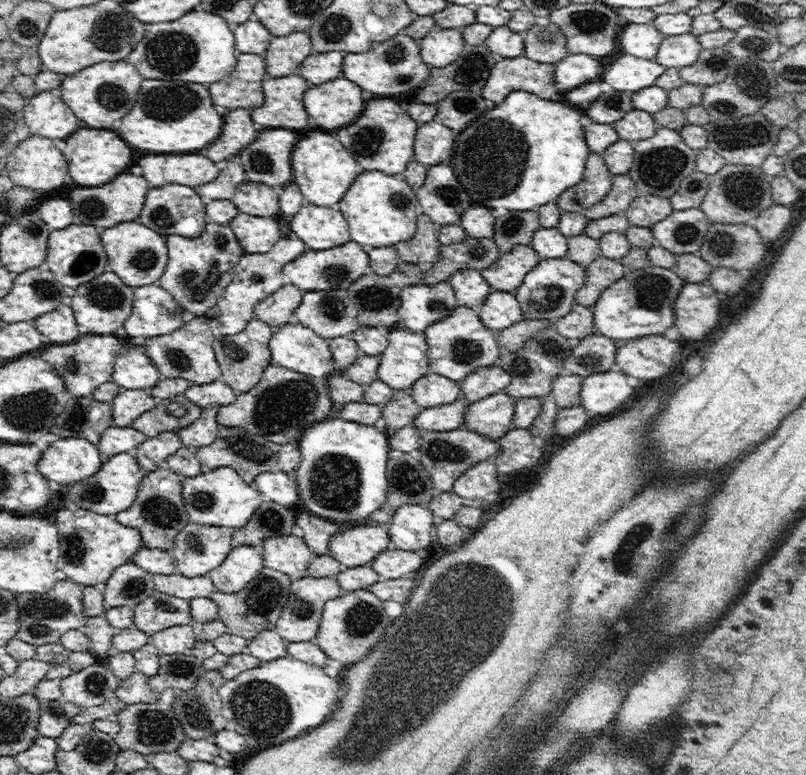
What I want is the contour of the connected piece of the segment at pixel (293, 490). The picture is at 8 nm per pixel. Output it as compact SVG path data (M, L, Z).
M275 470L258 474L253 485L264 498L278 504L292 506L300 503L297 482L288 473Z

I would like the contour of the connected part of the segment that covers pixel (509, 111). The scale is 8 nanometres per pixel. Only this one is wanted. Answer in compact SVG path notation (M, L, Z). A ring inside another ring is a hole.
M525 90L511 92L504 102L487 109L470 125L456 135L454 174L467 190L469 204L485 206L496 213L511 208L519 211L538 210L571 186L582 180L589 155L584 128L579 120L584 112L580 108L552 102Z

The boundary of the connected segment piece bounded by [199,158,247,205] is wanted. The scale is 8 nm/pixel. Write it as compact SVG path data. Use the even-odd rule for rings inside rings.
M238 158L228 160L226 168L219 172L220 174L214 182L207 182L202 185L199 195L202 196L202 200L206 202L206 205L210 200L226 199L232 201L236 189L246 181L247 174Z

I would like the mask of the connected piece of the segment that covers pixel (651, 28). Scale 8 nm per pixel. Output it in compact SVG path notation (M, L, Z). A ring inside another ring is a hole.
M653 23L629 24L621 34L620 42L626 55L632 54L637 58L655 61L656 54L664 40L663 34Z

